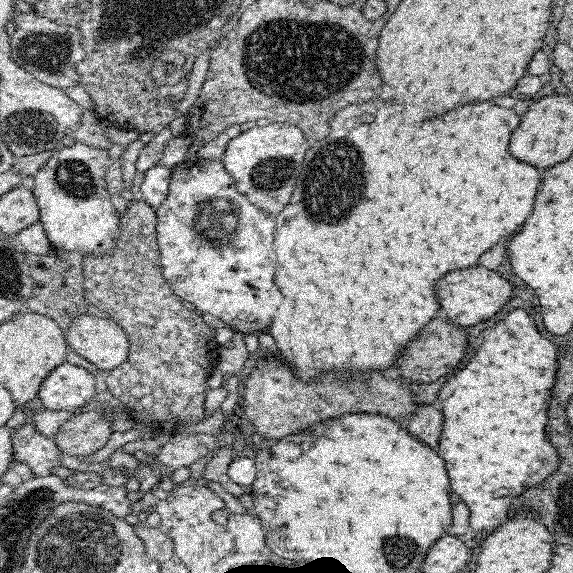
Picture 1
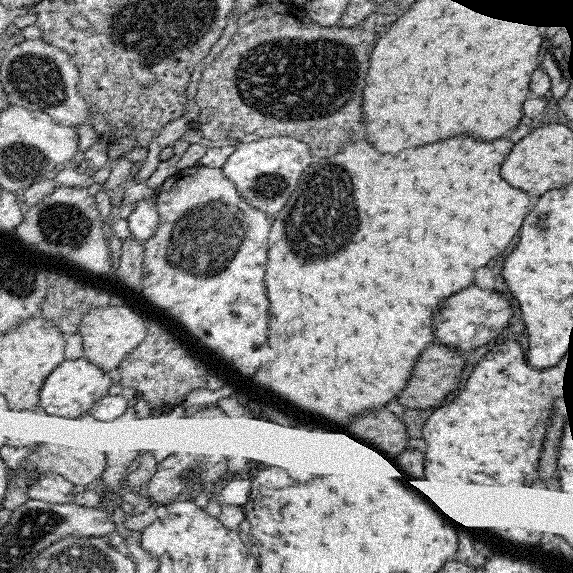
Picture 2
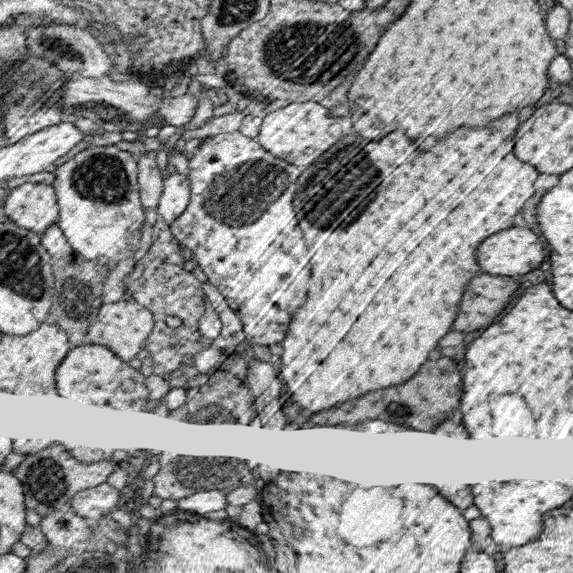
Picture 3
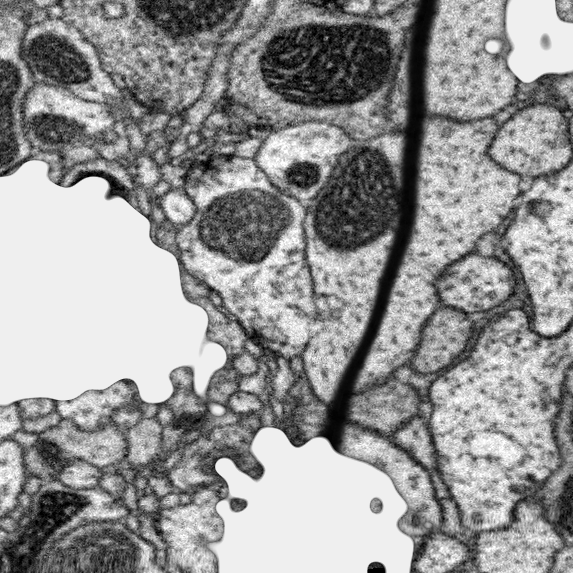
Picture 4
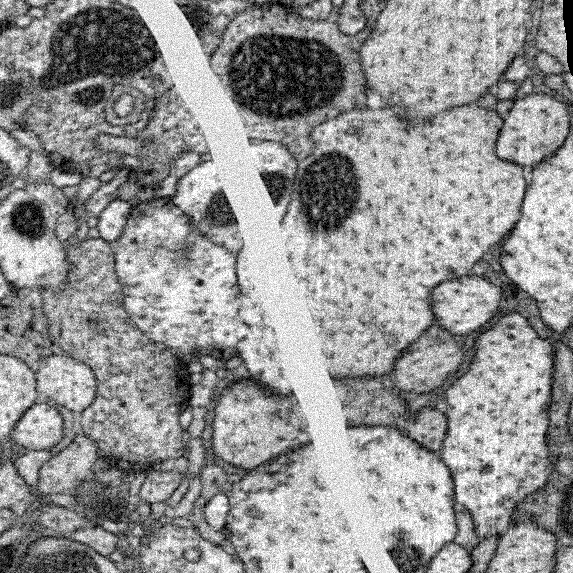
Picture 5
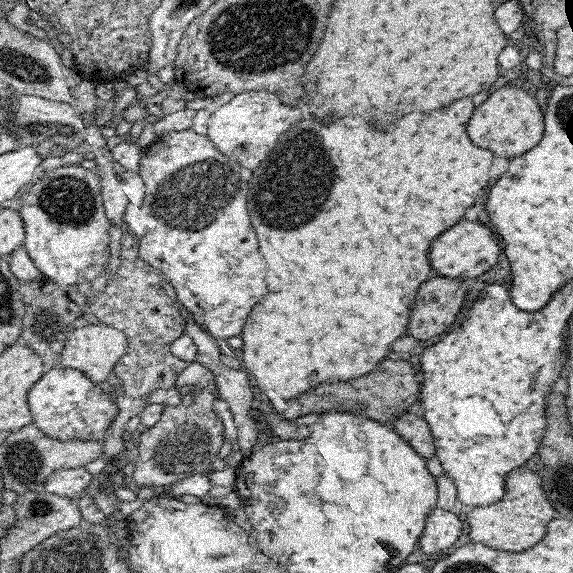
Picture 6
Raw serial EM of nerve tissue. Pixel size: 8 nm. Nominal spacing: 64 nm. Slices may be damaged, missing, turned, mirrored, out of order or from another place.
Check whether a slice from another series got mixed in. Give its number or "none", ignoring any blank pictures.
none

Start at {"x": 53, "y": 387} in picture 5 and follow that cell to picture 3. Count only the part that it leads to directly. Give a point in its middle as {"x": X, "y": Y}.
{"x": 127, "y": 327}

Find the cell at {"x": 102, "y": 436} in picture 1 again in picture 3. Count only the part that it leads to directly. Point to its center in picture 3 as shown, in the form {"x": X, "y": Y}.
{"x": 52, "y": 478}

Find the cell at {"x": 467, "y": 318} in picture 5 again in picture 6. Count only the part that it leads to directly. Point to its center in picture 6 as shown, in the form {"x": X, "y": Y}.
{"x": 468, "y": 251}

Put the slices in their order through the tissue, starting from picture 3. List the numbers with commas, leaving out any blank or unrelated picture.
3, 6, 4, 2, 1, 5

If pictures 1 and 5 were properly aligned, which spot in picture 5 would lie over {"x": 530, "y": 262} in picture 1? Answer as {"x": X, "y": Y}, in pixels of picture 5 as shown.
{"x": 525, "y": 266}

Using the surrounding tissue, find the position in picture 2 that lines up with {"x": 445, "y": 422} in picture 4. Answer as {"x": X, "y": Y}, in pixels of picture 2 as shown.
{"x": 441, "y": 460}

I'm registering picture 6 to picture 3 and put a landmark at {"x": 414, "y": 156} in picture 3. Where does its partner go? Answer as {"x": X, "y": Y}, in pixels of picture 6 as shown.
{"x": 369, "y": 148}

